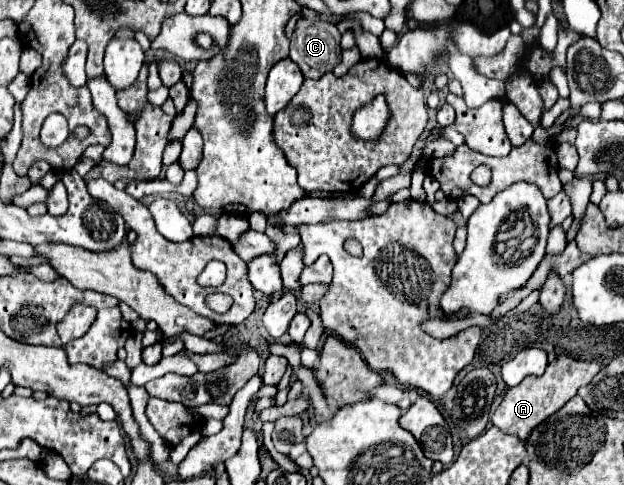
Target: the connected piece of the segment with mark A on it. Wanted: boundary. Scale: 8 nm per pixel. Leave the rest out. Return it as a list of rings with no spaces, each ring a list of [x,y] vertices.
[[[557,356],[553,362],[549,362],[547,370],[543,376],[527,376],[523,378],[521,384],[513,386],[507,390],[503,402],[497,406],[497,410],[491,416],[491,422],[507,432],[517,436],[523,444],[527,442],[527,438],[531,436],[531,432],[543,422],[547,420],[547,416],[555,414],[559,408],[563,408],[581,386],[587,386],[593,376],[601,370],[599,362],[585,362],[585,360],[575,360],[569,356]]]

